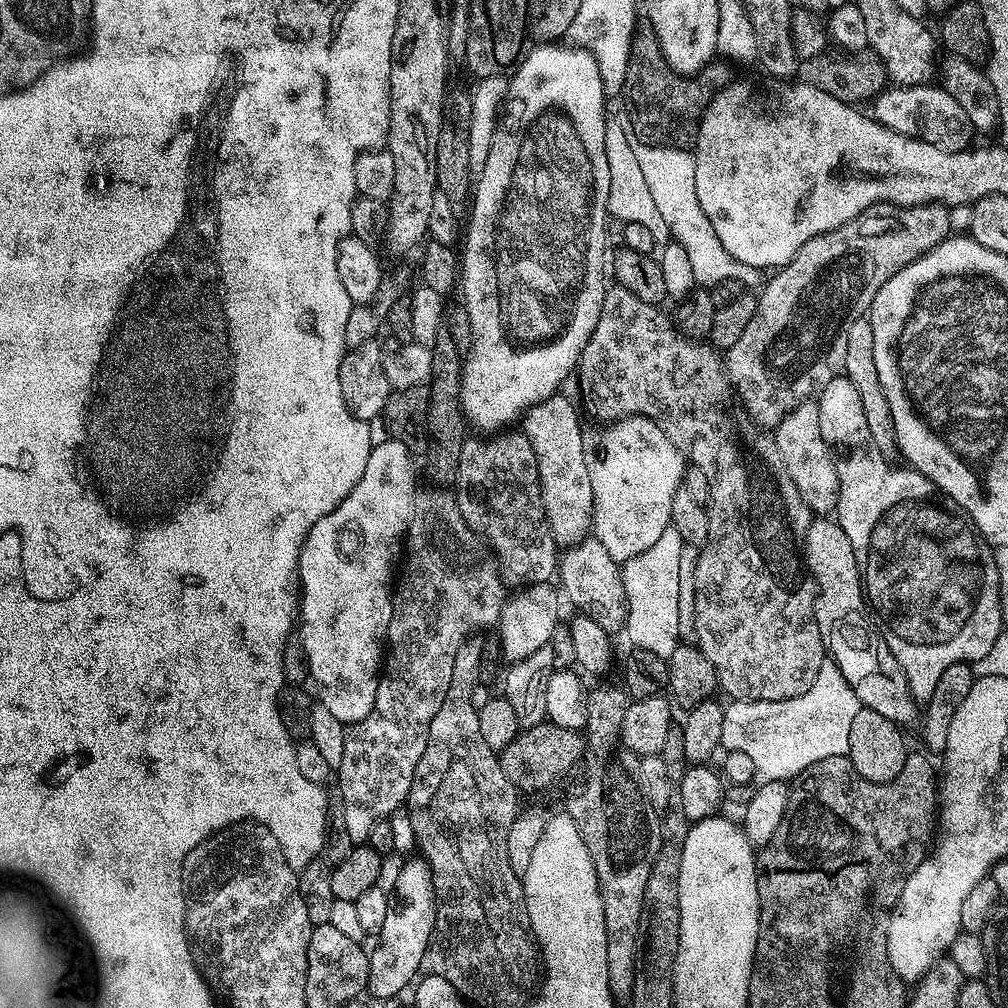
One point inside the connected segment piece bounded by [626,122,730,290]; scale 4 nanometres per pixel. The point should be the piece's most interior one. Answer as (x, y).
(670, 172)

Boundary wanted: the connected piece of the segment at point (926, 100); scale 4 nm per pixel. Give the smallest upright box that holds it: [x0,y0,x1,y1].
[870,82,974,152]

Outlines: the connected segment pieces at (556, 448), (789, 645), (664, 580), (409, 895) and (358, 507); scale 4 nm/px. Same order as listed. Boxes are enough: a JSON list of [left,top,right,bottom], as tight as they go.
[[522,394,594,550],[578,286,826,700],[623,530,686,658],[367,860,436,1000],[298,438,418,726]]

